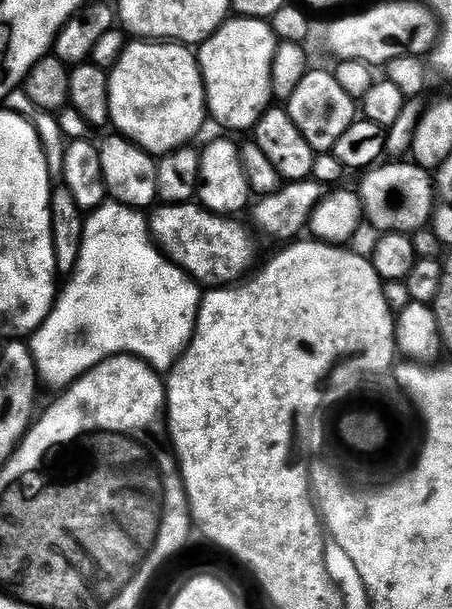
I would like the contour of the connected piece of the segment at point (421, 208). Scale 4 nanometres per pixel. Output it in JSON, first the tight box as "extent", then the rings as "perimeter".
{"extent":[361,161,436,235],"perimeter":[[[386,161],[381,165],[369,168],[361,176],[361,179],[362,214],[367,224],[369,225],[370,223],[376,229],[375,232],[381,234],[400,232],[402,234],[413,235],[415,232],[427,228],[431,224],[436,206],[436,183],[427,168],[419,167],[413,161]]]}

